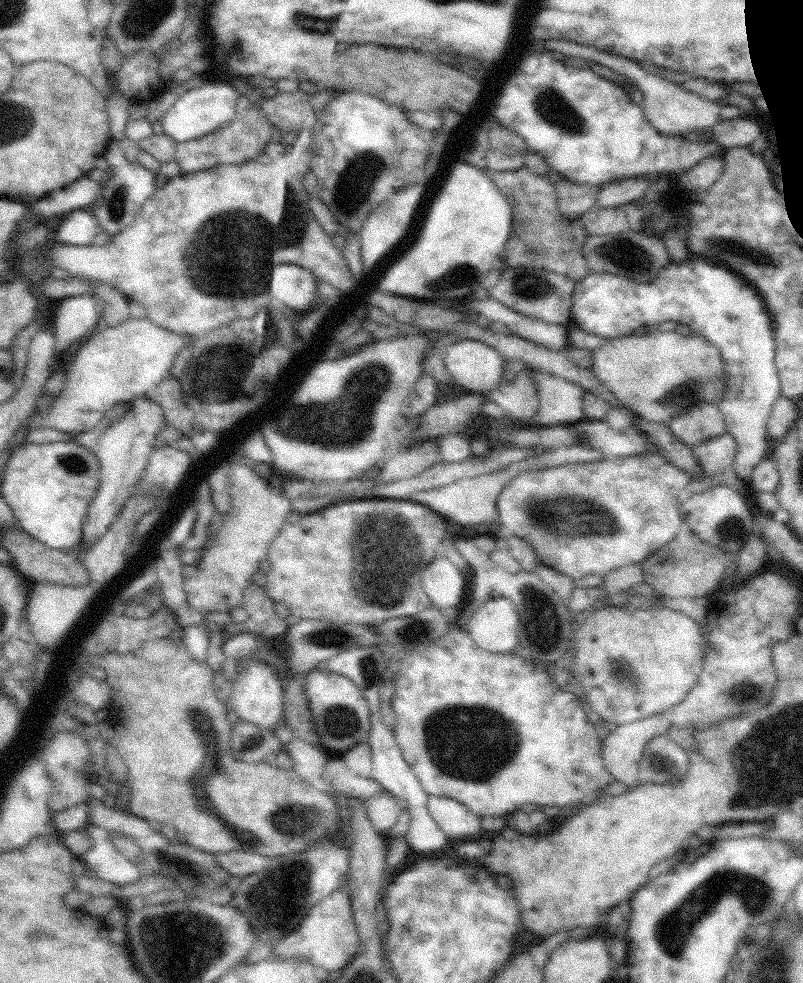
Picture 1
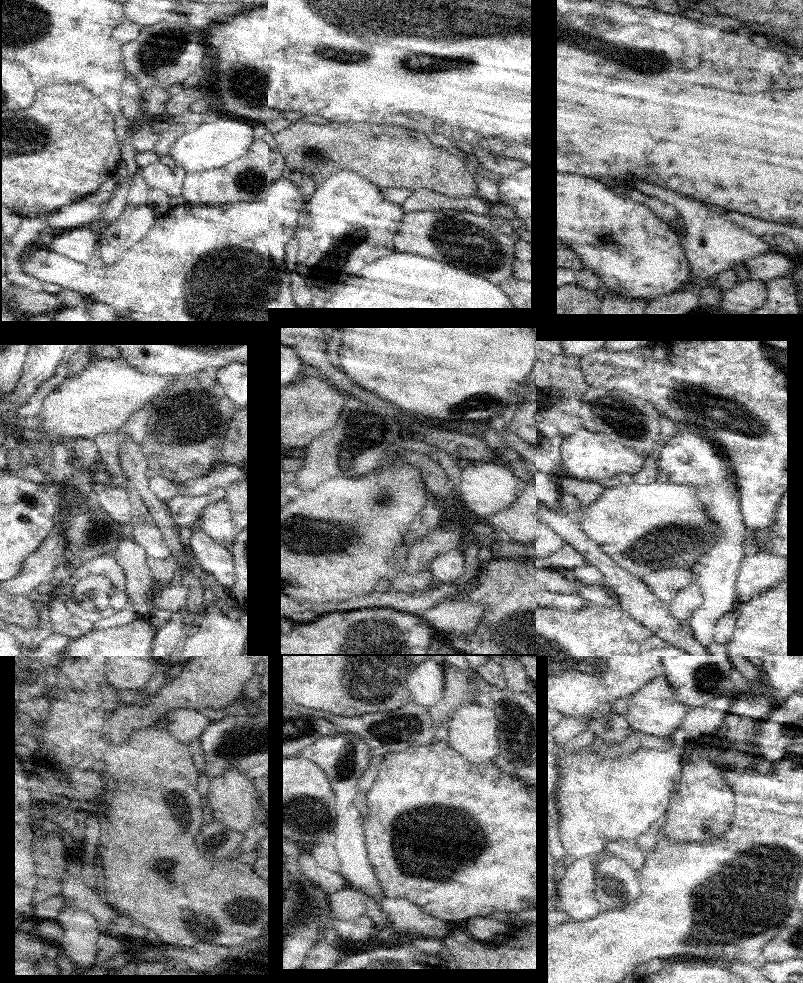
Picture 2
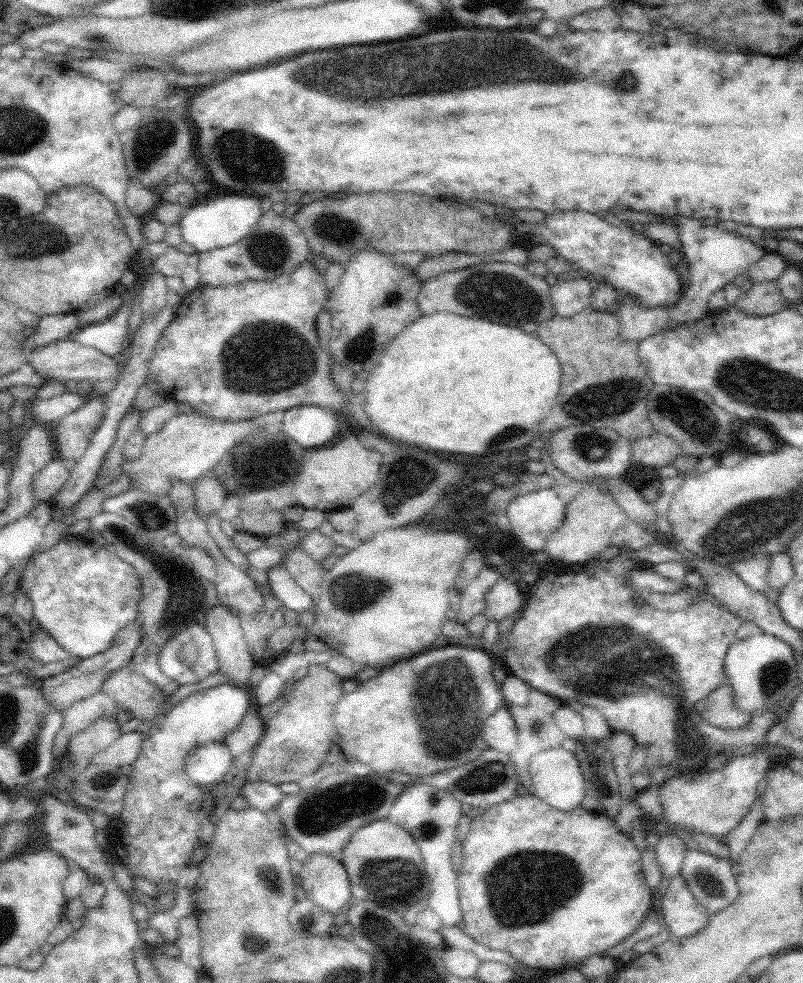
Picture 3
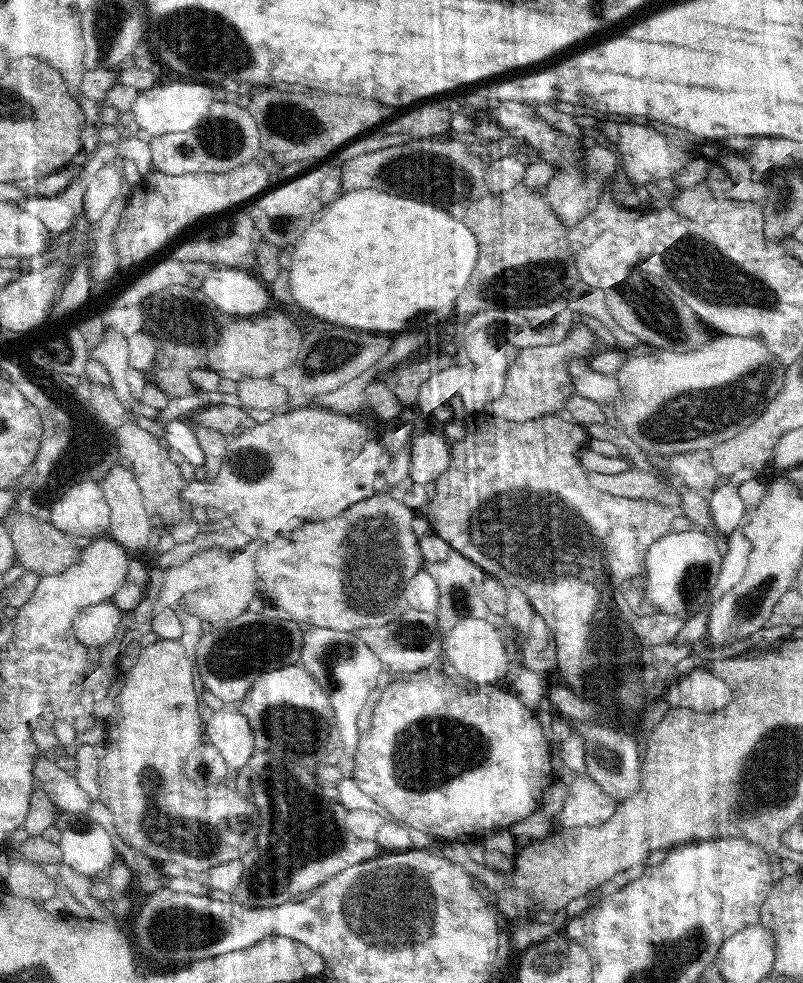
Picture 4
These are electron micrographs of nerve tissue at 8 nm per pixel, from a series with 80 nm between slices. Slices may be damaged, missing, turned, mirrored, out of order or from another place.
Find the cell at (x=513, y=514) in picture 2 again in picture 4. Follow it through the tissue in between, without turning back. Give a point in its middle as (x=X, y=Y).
(x=537, y=382)

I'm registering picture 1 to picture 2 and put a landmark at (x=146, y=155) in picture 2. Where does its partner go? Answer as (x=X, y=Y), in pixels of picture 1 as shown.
(x=134, y=135)

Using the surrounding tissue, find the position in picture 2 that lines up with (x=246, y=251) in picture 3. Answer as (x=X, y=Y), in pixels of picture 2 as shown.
(x=229, y=183)

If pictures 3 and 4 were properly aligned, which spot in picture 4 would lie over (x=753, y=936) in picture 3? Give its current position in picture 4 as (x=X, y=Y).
(x=657, y=824)

